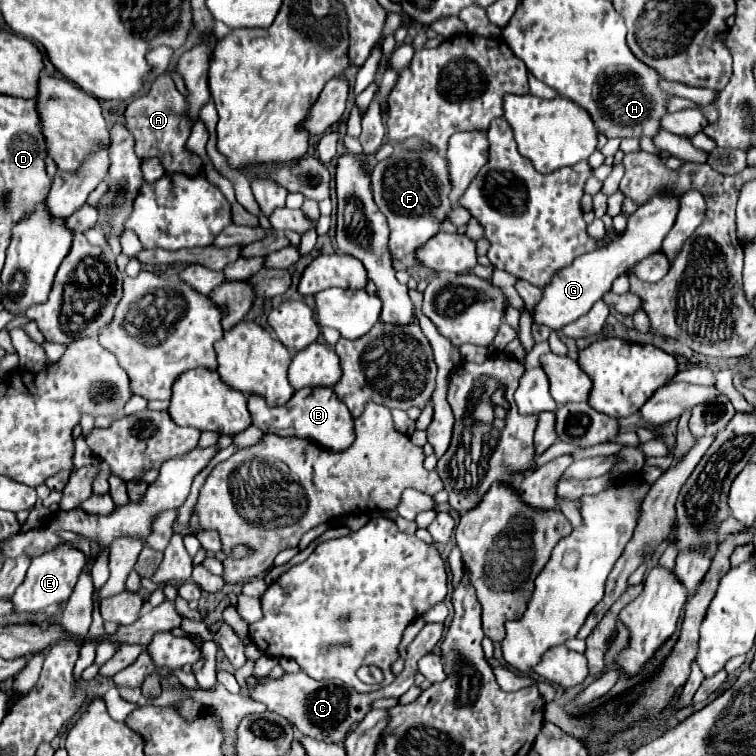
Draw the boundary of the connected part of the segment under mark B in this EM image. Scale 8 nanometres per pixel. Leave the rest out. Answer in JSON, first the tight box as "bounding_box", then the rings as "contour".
{"bounding_box":[248,388,354,452],"contour":[[[330,388],[296,390],[292,400],[284,408],[268,408],[264,400],[256,400],[254,396],[250,396],[248,410],[252,414],[252,424],[262,432],[270,432],[276,436],[300,436],[300,438],[316,440],[320,446],[332,452],[342,452],[354,442],[354,418]]]}

